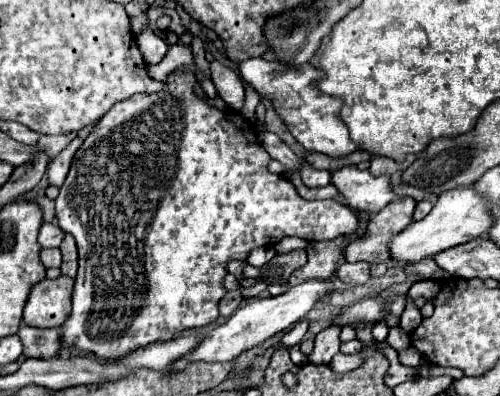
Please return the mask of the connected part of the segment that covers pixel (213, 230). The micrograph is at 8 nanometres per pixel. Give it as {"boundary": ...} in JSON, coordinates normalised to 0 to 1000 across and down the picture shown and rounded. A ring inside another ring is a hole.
{"boundary":[[[382,172],[350,177],[330,202],[334,222],[310,232],[310,237],[278,237],[262,242],[254,253],[242,253],[230,263],[186,323],[186,333],[170,348],[162,374],[150,384],[142,429],[122,470],[122,485],[110,505],[114,530],[114,566],[126,586],[138,586],[154,606],[158,626],[158,687],[150,702],[150,732],[146,732],[146,778],[138,803],[122,823],[122,879],[158,879],[166,889],[190,894],[198,904],[234,909],[238,899],[254,899],[254,889],[286,874],[306,869],[310,859],[342,859],[366,833],[378,828],[402,828],[418,823],[438,798],[438,758],[454,742],[446,727],[446,702],[454,697],[454,662],[462,657],[490,657],[502,631],[522,621],[550,621],[566,596],[594,596],[610,601],[614,611],[638,611],[638,606],[666,606],[670,596],[690,596],[714,581],[718,556],[706,530],[698,530],[690,515],[678,515],[674,505],[606,505],[590,470],[566,444],[566,439],[542,439],[534,429],[534,414],[542,409],[542,394],[534,379],[518,364],[510,318],[490,303],[478,283],[466,278],[434,278],[414,253],[398,247],[390,237],[390,187]]]}

